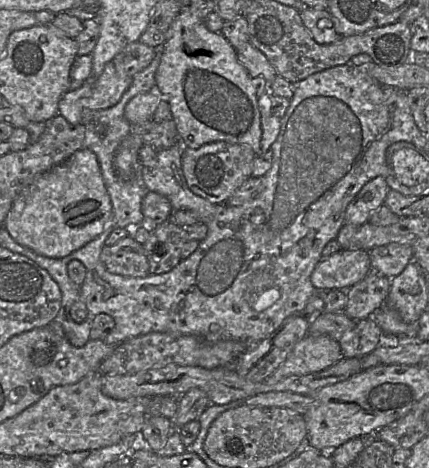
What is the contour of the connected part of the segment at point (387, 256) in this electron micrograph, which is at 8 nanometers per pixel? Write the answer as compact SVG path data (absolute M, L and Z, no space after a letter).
M390 243L368 251L371 270L388 278L399 275L413 260L413 248L409 245Z

